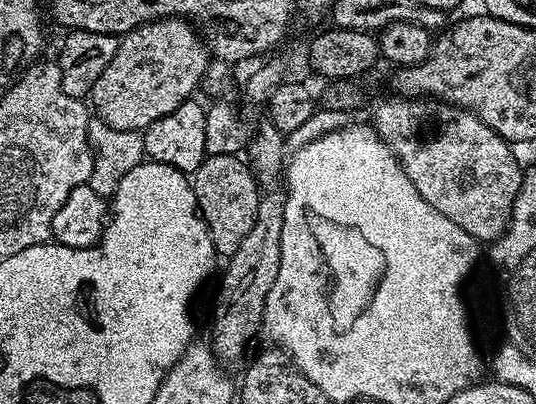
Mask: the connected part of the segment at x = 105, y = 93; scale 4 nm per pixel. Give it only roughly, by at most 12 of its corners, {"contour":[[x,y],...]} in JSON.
{"contour":[[188,21],[120,39],[91,88],[109,126],[139,132],[192,99],[209,49]]}

